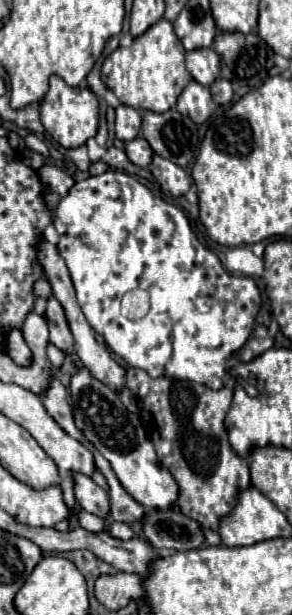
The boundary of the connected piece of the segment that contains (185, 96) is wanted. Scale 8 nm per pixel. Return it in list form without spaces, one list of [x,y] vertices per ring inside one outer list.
[[[189,82],[187,88],[177,98],[177,110],[193,122],[203,124],[211,116],[211,92],[207,86],[201,86],[199,82]]]

